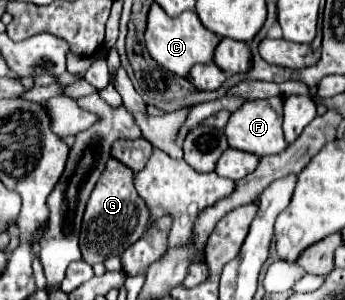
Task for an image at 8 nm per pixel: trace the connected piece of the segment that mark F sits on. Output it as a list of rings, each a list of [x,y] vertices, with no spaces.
[[[267,97],[267,99],[247,101],[243,107],[233,111],[225,127],[225,135],[233,149],[241,149],[257,157],[267,157],[267,155],[277,155],[287,149],[287,141],[285,141],[281,125],[283,125],[283,99]]]

